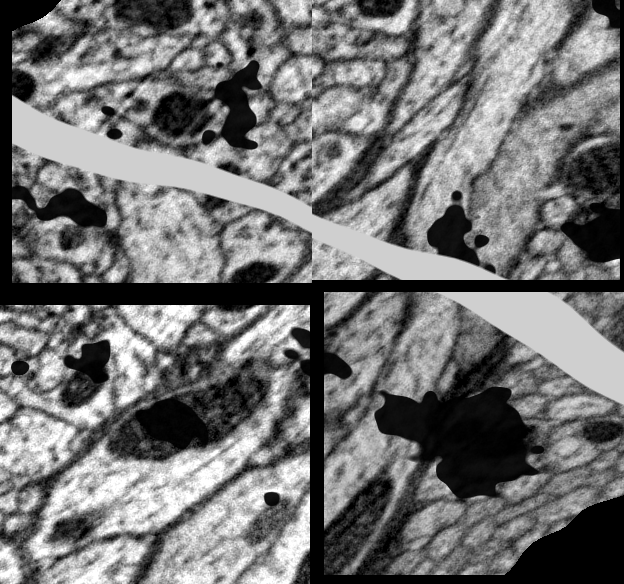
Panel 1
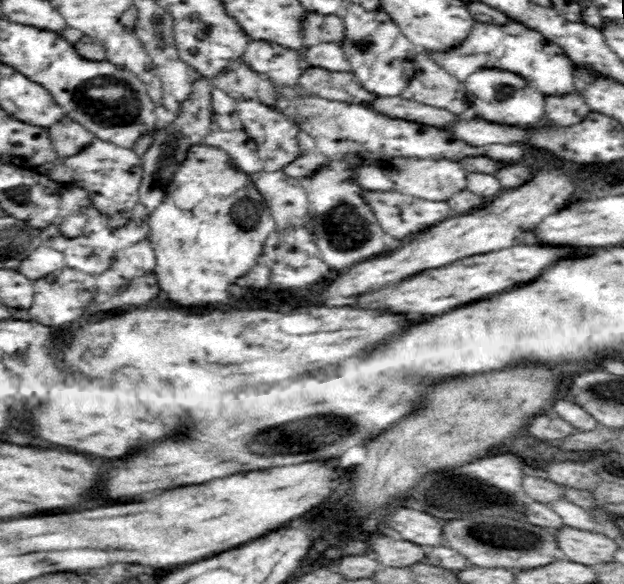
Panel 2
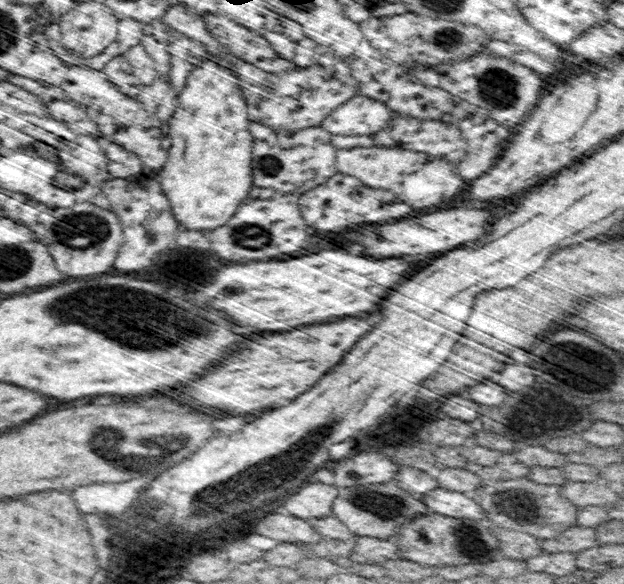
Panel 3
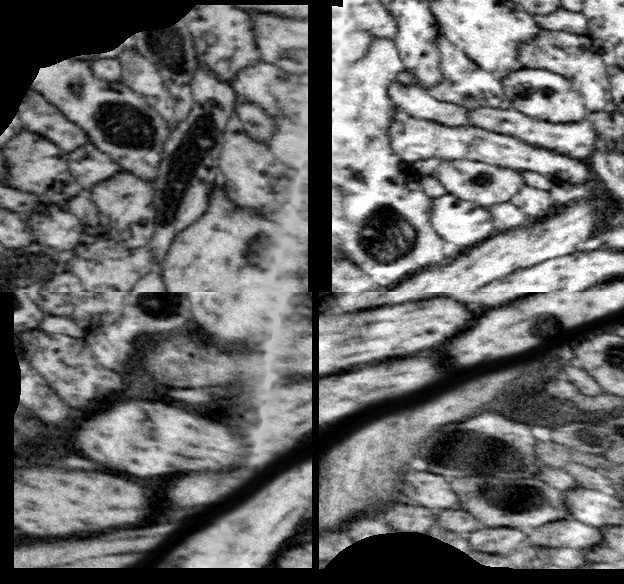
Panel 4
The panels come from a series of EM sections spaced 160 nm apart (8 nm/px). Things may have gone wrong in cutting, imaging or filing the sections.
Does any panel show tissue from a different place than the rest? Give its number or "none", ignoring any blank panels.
none

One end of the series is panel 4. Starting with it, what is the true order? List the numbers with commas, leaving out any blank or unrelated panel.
4, 2, 1, 3

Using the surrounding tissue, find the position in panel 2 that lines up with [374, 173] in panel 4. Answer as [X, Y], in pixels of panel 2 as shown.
[336, 173]

